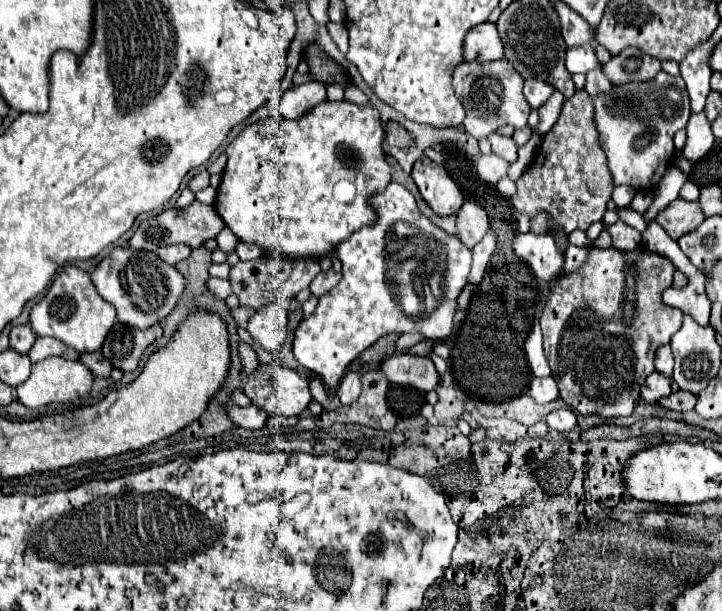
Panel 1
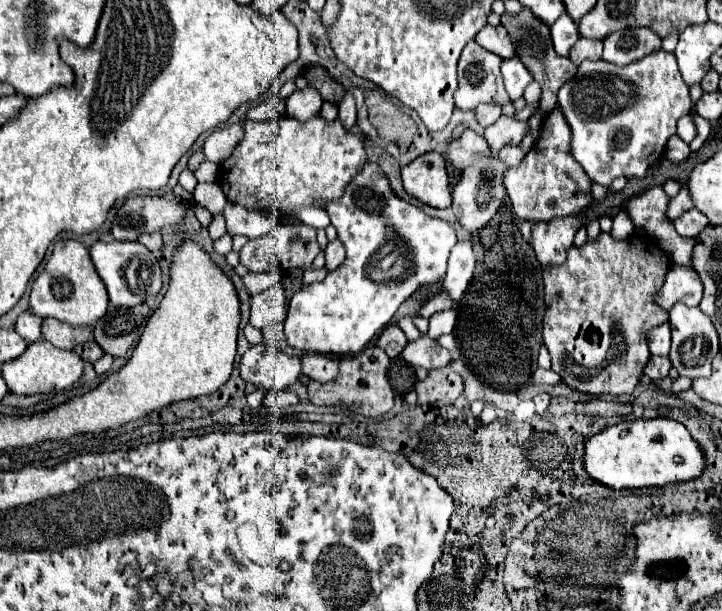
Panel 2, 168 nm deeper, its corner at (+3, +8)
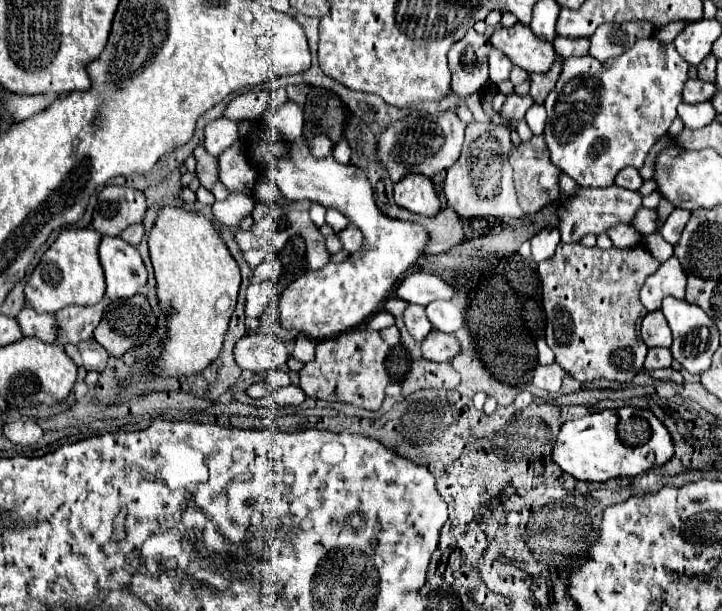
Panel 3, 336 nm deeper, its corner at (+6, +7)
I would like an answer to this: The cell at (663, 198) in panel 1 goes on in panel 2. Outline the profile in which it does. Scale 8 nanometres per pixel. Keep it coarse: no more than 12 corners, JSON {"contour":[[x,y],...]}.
{"contour":[[620,210],[614,216],[612,236],[628,238],[634,232],[634,222]]}

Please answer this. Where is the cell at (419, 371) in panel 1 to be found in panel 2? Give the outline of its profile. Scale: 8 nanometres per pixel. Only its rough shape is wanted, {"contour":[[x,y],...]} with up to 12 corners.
{"contour":[[422,336],[400,356],[412,368],[444,368],[450,352]]}

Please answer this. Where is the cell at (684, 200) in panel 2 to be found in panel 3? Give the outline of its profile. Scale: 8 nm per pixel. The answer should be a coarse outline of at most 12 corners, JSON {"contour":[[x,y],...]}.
{"contour":[[639,209],[631,225],[637,233],[655,233],[655,211]]}

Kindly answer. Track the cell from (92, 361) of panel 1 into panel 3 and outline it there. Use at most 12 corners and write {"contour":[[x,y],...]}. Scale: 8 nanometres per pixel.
{"contour":[[95,339],[77,345],[67,343],[65,351],[77,367],[103,371],[109,359],[105,347]]}

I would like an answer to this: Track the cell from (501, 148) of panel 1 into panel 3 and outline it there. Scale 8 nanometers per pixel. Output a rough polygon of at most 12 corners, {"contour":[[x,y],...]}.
{"contour":[[511,93],[501,117],[509,119],[511,133],[533,105],[531,95]]}

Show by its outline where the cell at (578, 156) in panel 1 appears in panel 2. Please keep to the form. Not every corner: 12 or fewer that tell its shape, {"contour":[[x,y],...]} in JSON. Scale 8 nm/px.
{"contour":[[560,108],[504,174],[514,214],[582,214],[592,180],[570,152]]}

